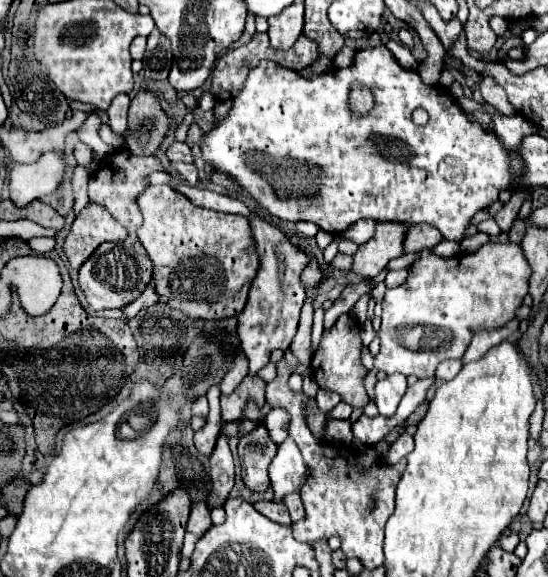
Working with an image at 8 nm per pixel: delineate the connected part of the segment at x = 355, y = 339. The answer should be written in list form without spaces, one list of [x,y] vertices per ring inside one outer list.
[[[343,314],[337,318],[337,344],[321,344],[319,350],[313,354],[311,368],[317,384],[325,390],[337,392],[343,402],[351,404],[353,408],[363,408],[369,402],[369,396],[365,392],[363,380],[367,376],[367,368],[361,362],[361,336],[359,328],[353,328],[355,322],[349,314]]]

